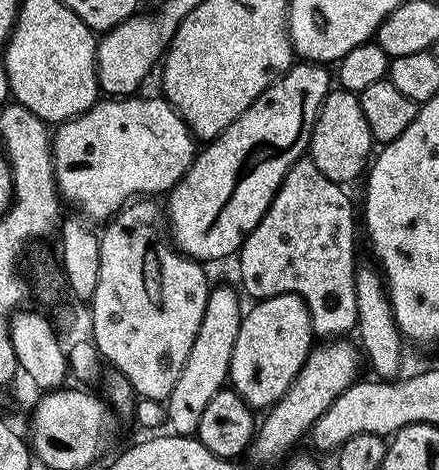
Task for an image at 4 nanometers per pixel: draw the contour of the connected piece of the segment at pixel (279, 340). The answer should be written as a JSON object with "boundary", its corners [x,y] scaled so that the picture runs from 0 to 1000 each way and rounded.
{"boundary":[[[672,623],[606,632],[588,643],[572,660],[554,668],[547,706],[538,730],[531,734],[531,755],[524,766],[522,817],[531,834],[542,838],[560,862],[574,870],[599,866],[610,870],[642,847],[656,823],[681,794],[683,781],[699,764],[699,755],[713,740],[715,706],[708,696],[706,666],[699,649]]]}

